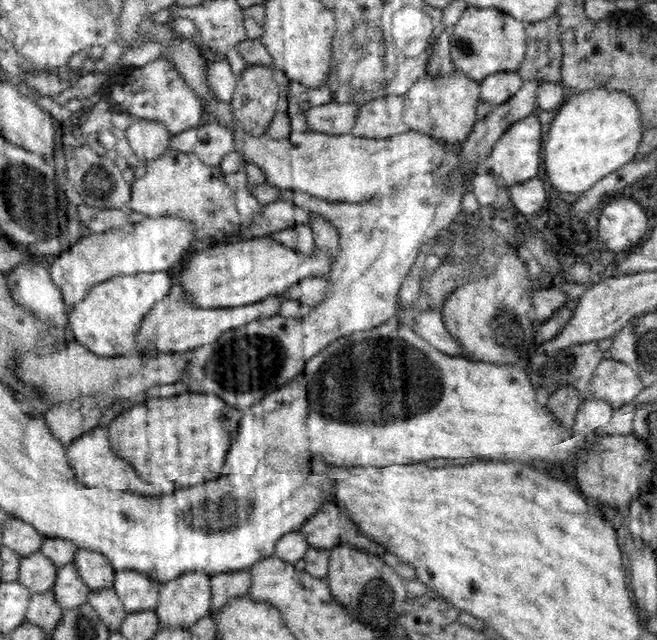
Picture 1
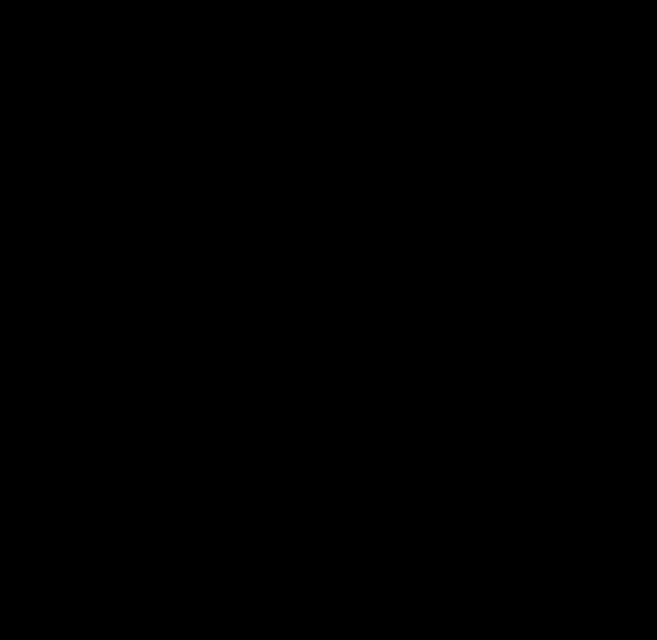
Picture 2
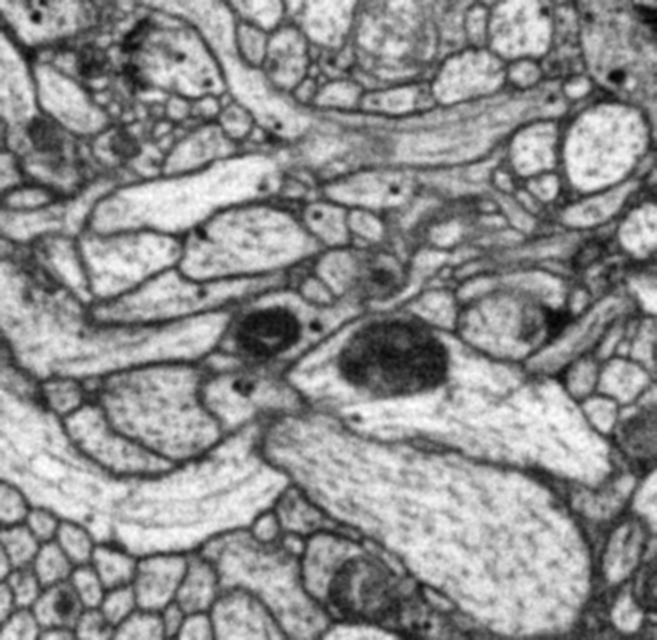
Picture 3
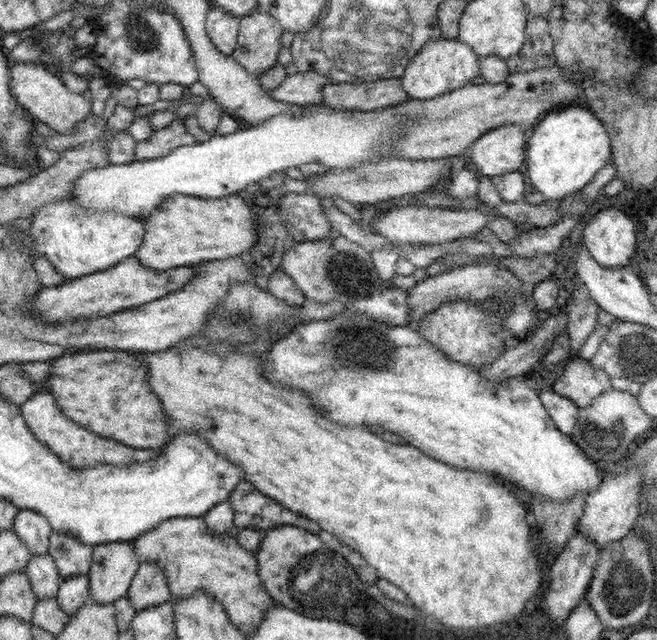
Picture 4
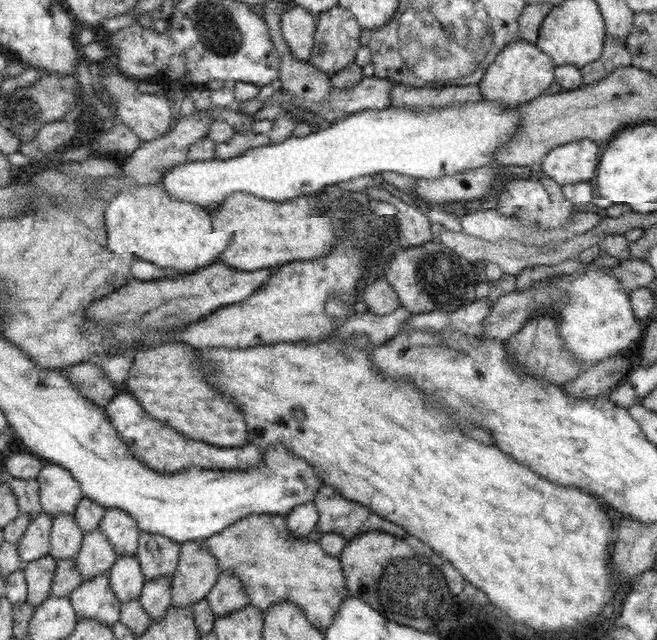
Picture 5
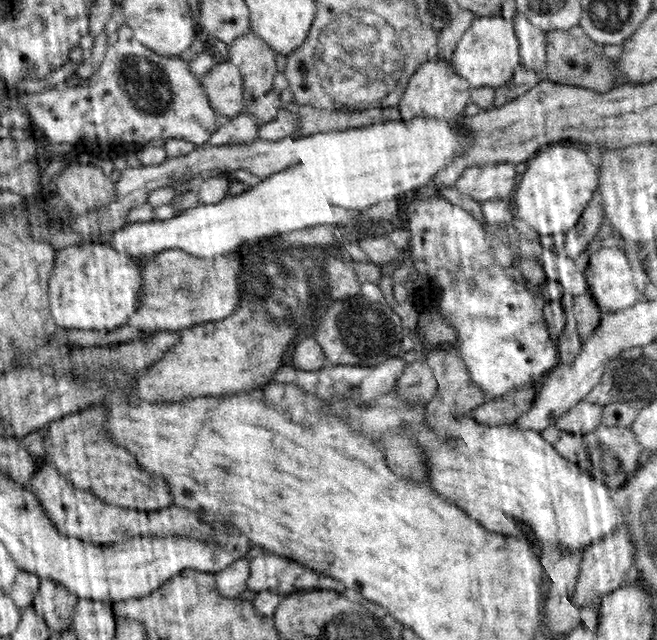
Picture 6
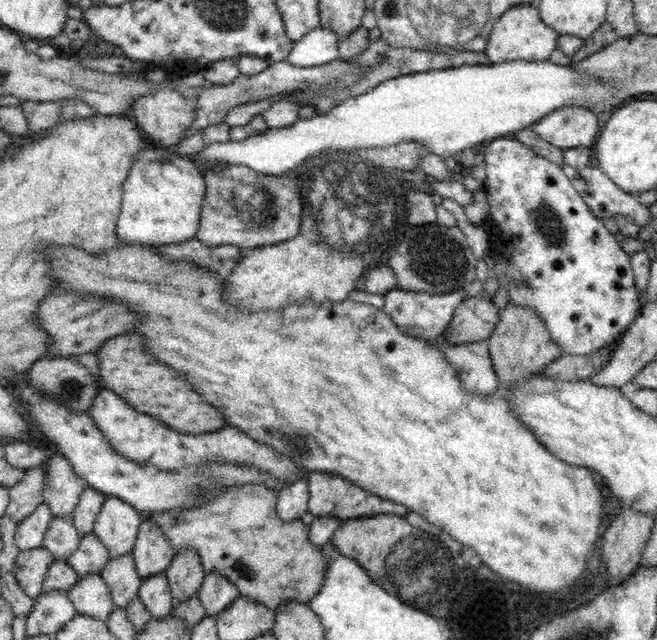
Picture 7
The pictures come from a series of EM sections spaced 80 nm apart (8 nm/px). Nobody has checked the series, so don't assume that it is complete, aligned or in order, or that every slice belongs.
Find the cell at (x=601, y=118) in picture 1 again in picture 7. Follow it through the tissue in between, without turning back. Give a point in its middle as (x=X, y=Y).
(x=635, y=148)

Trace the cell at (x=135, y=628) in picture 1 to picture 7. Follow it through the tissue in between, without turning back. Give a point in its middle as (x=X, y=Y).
(x=156, y=594)

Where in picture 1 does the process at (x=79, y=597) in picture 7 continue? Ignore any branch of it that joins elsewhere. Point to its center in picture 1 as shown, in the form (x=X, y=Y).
(x=83, y=633)

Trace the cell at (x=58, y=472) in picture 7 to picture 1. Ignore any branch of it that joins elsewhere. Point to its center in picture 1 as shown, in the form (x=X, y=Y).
(x=18, y=535)

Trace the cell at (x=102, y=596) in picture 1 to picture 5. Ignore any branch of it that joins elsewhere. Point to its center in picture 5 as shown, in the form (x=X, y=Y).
(x=127, y=578)

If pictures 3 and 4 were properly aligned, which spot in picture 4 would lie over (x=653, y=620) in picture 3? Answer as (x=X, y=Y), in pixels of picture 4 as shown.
(x=607, y=622)

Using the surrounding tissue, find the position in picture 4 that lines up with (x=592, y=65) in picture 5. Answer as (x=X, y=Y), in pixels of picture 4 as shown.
(x=514, y=54)

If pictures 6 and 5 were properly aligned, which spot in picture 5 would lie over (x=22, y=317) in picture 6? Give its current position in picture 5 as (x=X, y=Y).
(x=82, y=249)

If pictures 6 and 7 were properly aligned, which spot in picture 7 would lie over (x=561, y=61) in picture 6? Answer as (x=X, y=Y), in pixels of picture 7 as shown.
(x=649, y=12)

